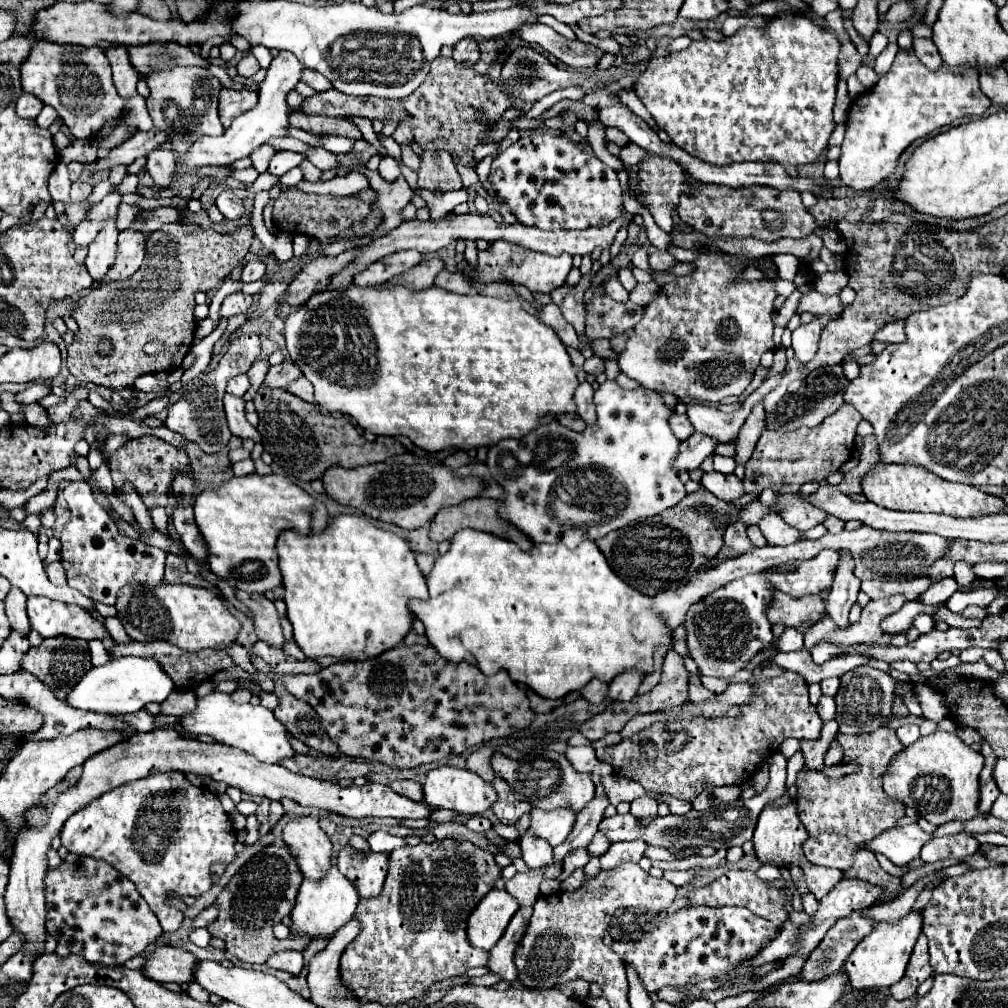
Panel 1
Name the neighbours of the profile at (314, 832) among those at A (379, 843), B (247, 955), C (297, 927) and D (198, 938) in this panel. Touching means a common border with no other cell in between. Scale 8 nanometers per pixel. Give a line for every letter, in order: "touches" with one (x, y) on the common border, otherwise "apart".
A: apart
B: touches (292, 856)
C: touches (320, 879)
D: apart

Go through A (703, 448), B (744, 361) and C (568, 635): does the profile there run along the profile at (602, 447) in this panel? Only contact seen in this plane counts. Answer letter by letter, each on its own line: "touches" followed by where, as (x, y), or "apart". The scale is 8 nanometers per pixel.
A: touches (675, 458)
B: touches (650, 389)
C: touches (564, 543)

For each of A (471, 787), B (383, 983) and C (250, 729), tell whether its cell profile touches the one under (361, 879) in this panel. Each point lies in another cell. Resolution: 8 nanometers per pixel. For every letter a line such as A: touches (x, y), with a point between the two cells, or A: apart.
A: apart
B: touches (383, 882)
C: apart

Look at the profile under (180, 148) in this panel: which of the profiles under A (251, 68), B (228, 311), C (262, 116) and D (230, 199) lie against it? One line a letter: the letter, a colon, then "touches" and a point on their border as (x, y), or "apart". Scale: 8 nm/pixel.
A: apart
B: apart
C: touches (196, 141)
D: apart

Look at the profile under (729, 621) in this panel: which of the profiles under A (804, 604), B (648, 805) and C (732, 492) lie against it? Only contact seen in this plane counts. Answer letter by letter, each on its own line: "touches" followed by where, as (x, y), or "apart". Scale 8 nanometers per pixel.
A: touches (767, 608)
B: apart
C: apart

